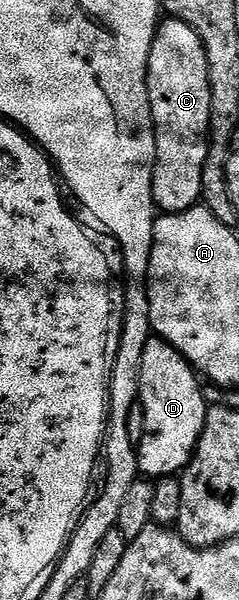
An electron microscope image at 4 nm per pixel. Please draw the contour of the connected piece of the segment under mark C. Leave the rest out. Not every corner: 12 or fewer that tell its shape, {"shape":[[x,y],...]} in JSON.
{"shape":[[167,18],[149,50],[151,189],[196,207],[211,134],[201,38]]}

